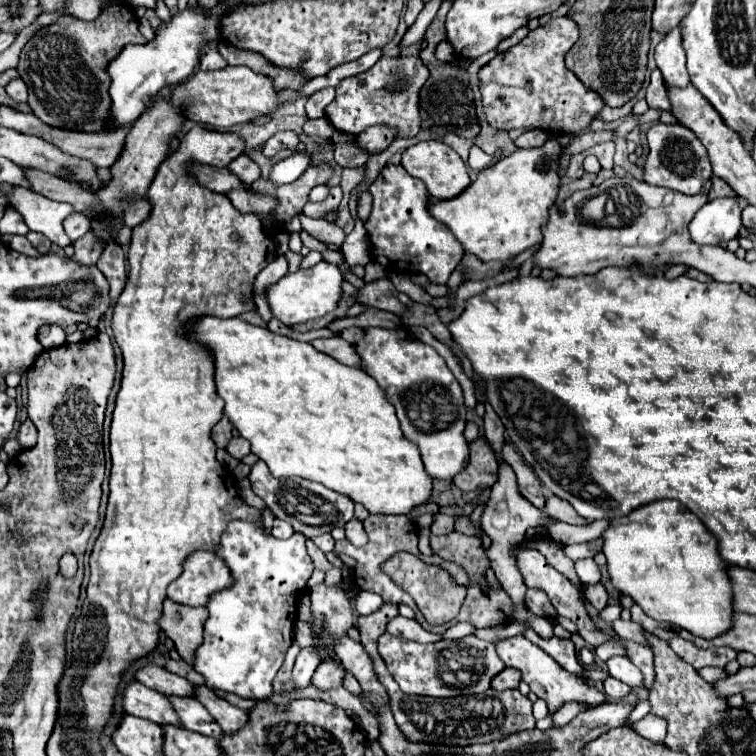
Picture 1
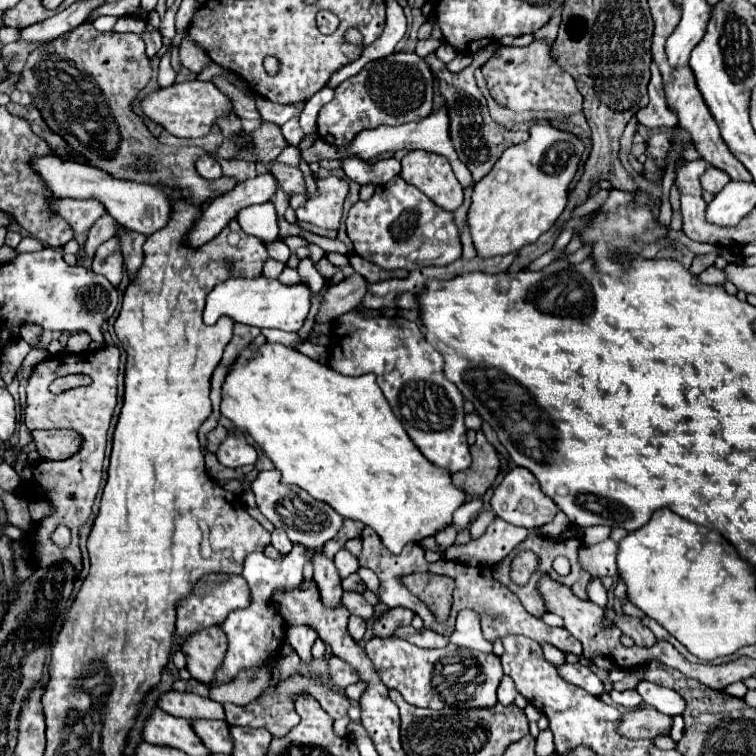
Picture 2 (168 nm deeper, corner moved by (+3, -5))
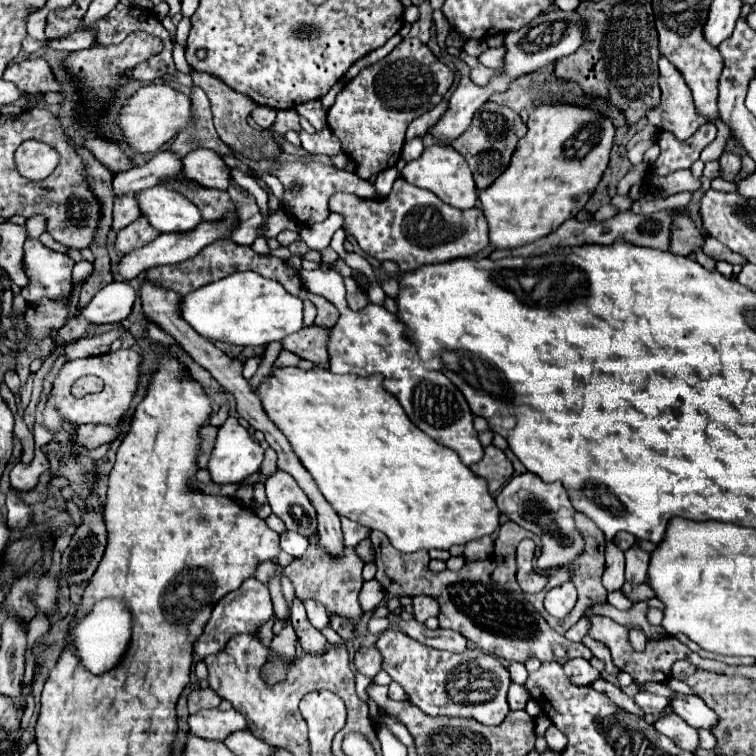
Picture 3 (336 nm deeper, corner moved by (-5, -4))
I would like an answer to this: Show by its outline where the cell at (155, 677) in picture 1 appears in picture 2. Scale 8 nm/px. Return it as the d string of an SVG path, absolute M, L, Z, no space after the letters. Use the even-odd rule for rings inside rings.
M168 691L160 697L158 707L162 711L168 711L174 717L182 717L188 721L196 719L226 719L224 707L208 697L192 695L192 693L178 693Z

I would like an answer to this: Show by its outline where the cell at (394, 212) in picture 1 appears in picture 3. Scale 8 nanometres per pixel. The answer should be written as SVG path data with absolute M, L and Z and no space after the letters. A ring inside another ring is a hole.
M402 176L394 182L392 192L384 200L362 200L354 194L340 192L330 198L330 210L344 216L346 234L352 234L368 256L378 262L392 260L402 272L426 264L470 258L488 246L488 224L480 208L452 208L430 190L412 186Z

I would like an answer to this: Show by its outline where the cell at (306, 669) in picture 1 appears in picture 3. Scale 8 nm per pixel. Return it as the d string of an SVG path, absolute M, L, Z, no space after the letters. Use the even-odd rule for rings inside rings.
M306 600L304 606L306 606L308 620L310 620L310 624L312 624L316 630L324 630L324 628L328 628L330 618L328 618L328 614L326 614L326 610L324 610L322 604L318 604L318 602L314 602L314 600Z

